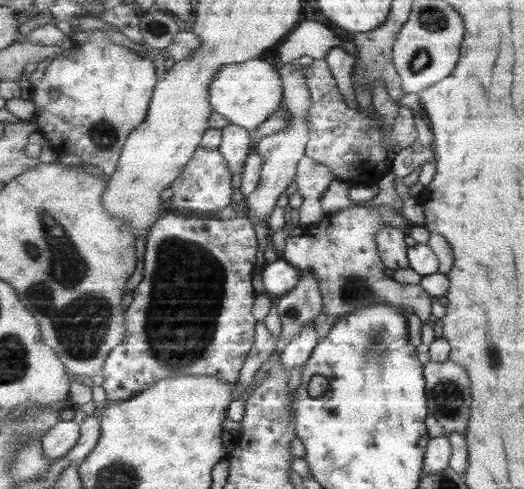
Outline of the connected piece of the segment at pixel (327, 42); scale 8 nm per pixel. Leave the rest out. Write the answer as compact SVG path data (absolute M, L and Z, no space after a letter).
M304 20L280 45L279 56L284 63L290 63L302 56L327 60L330 51L342 43L343 40L338 38L338 34L326 24L316 20Z

